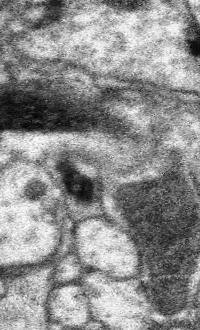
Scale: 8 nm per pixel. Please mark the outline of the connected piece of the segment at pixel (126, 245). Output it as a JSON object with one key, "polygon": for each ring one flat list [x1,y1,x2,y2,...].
{"polygon":[[88,217,77,222,73,232,73,251,80,266,85,270,97,270,118,280,131,279,139,275,140,251,134,239,114,222,104,217]]}

